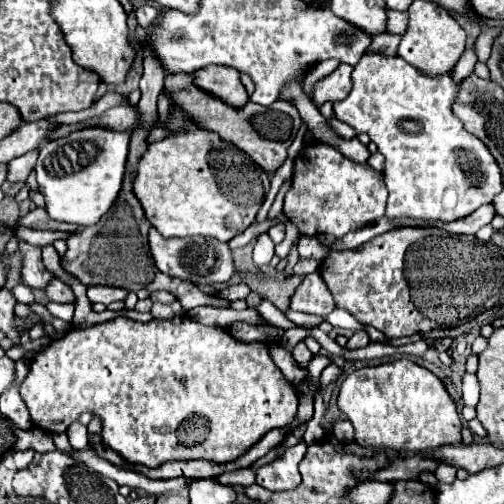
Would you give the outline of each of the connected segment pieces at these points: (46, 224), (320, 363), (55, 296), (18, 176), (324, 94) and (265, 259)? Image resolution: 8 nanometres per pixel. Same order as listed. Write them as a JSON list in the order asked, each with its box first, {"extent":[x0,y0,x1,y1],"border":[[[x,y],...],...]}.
[{"extent":[16,208,78,232],"border":[[[42,208],[30,210],[26,216],[20,216],[16,224],[34,230],[66,230],[66,232],[74,232],[74,230],[78,230],[78,226],[74,226],[74,224],[66,224],[64,222],[50,220],[50,216],[46,216],[46,210],[42,210]]]},{"extent":[308,354,332,382],"border":[[[316,354],[314,356],[314,360],[308,364],[308,374],[318,382],[318,378],[320,378],[320,372],[328,366],[328,364],[332,364],[332,360],[328,358],[328,356],[322,356],[322,354]]]},{"extent":[44,278,76,302],"border":[[[58,278],[50,280],[50,284],[44,288],[44,292],[46,292],[46,296],[48,296],[50,302],[68,302],[68,300],[74,302],[76,300],[74,294],[72,294],[72,290],[62,280],[58,280]]]},{"extent":[8,152,38,182],"border":[[[26,152],[18,158],[14,158],[8,164],[8,180],[10,182],[26,182],[28,174],[34,170],[36,160],[38,160],[38,152]]]},{"extent":[314,64,352,106],"border":[[[340,64],[330,76],[322,78],[314,86],[314,104],[320,106],[324,102],[336,102],[346,98],[350,92],[350,72],[352,72],[352,66]]]},{"extent":[254,232,274,268],"border":[[[264,232],[262,236],[258,236],[256,240],[256,246],[254,246],[254,264],[260,268],[260,266],[266,266],[270,264],[274,256],[274,242],[270,240],[270,236]]]}]

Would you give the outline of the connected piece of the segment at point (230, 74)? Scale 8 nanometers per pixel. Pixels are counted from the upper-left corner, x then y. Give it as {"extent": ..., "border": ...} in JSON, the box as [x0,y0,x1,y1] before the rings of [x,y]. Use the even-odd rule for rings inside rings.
{"extent":[194,66,248,106],"border":[[[208,66],[194,74],[194,84],[230,106],[244,106],[248,102],[248,94],[244,84],[240,82],[240,72],[226,66]]]}

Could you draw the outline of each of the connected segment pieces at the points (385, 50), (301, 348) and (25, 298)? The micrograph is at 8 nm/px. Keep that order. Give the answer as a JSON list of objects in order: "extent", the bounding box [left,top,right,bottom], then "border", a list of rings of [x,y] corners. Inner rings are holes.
[{"extent":[368,32,400,56],"border":[[[382,32],[378,36],[374,36],[368,52],[380,52],[380,54],[388,54],[388,56],[394,56],[396,50],[398,50],[398,44],[400,44],[400,36],[398,34],[388,34],[388,32]]]},{"extent":[292,341,313,367],"border":[[[300,341],[292,351],[294,359],[303,367],[306,367],[309,361],[313,358],[313,354],[307,346]]]},{"extent":[10,284,34,304],"border":[[[18,284],[18,286],[14,286],[10,292],[16,296],[16,300],[18,300],[18,302],[24,302],[24,304],[30,304],[30,302],[34,302],[34,296],[32,296],[30,288],[28,288],[28,286],[24,286],[24,284]]]}]

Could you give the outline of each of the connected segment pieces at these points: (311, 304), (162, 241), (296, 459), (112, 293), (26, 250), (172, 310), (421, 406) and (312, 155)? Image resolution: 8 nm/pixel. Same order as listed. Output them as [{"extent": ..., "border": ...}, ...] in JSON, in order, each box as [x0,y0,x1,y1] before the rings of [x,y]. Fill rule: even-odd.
[{"extent":[290,272,336,318],"border":[[[312,272],[304,278],[304,282],[298,286],[296,294],[290,300],[290,308],[298,312],[308,312],[326,318],[336,306],[332,300],[330,290],[326,288],[320,272]]]},{"extent":[148,228,234,284],"border":[[[150,228],[148,232],[148,244],[154,258],[156,268],[162,274],[176,276],[182,280],[190,280],[194,284],[214,284],[214,282],[228,282],[234,274],[234,262],[230,248],[224,242],[218,242],[214,238],[164,238],[156,228]]]},{"extent":[256,442,306,492],"border":[[[300,442],[298,446],[286,448],[286,452],[280,458],[262,466],[256,472],[256,482],[270,492],[294,490],[302,482],[300,472],[298,472],[298,464],[304,458],[304,454],[306,454],[304,442]]]},{"extent":[88,286,128,304],"border":[[[90,286],[88,288],[88,300],[94,302],[102,302],[102,304],[110,304],[114,300],[126,300],[128,292],[126,288],[110,288],[110,286]]]},{"extent":[18,238,52,288],"border":[[[18,238],[18,248],[22,254],[22,278],[32,288],[44,288],[52,274],[44,268],[40,258],[40,246],[28,244]]]},{"extent":[150,300,186,320],"border":[[[176,300],[174,304],[160,304],[154,303],[152,306],[152,310],[150,310],[150,314],[154,316],[154,318],[162,318],[162,320],[170,320],[170,318],[174,318],[174,316],[180,316],[180,314],[186,314],[186,310],[182,308],[182,304]]]},{"extent":[338,360,460,452],"border":[[[396,360],[380,366],[366,366],[348,374],[338,394],[338,408],[352,422],[356,430],[356,444],[382,446],[394,452],[432,452],[434,448],[460,442],[460,416],[456,404],[448,396],[444,384],[430,370],[412,360]]]},{"extent":[284,142,388,238],"border":[[[312,142],[294,160],[292,188],[284,200],[284,216],[304,236],[330,234],[342,238],[344,234],[382,218],[386,200],[388,192],[384,178],[368,162],[358,164],[342,156],[338,148],[330,148],[330,144]]]}]

